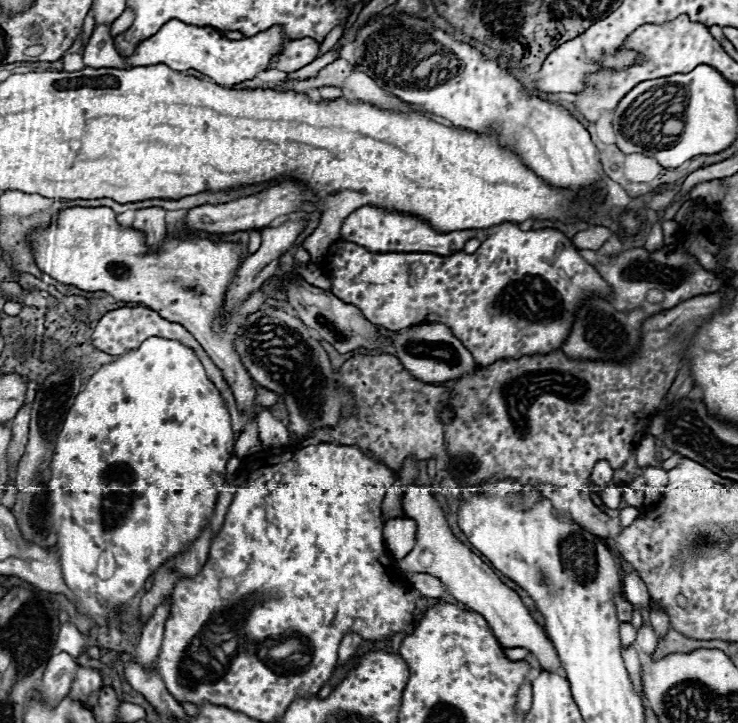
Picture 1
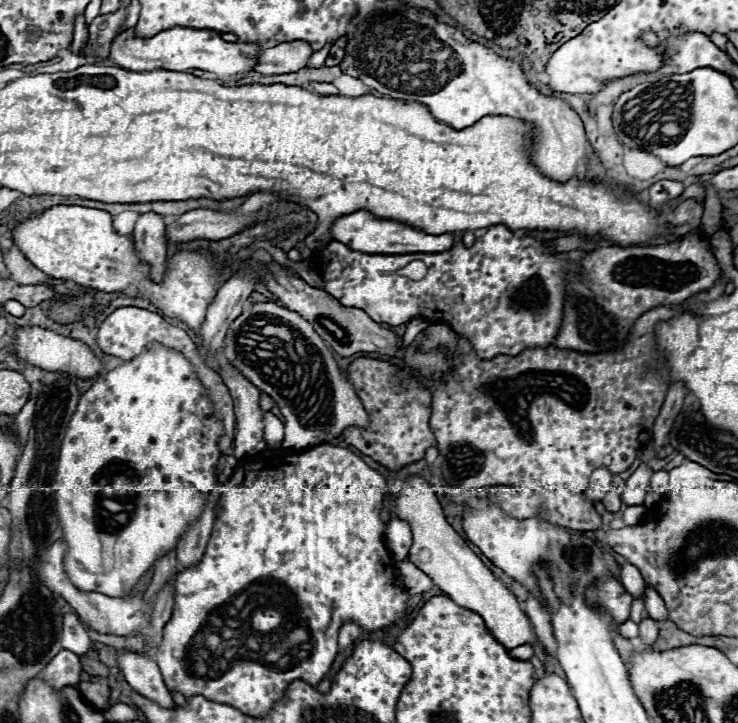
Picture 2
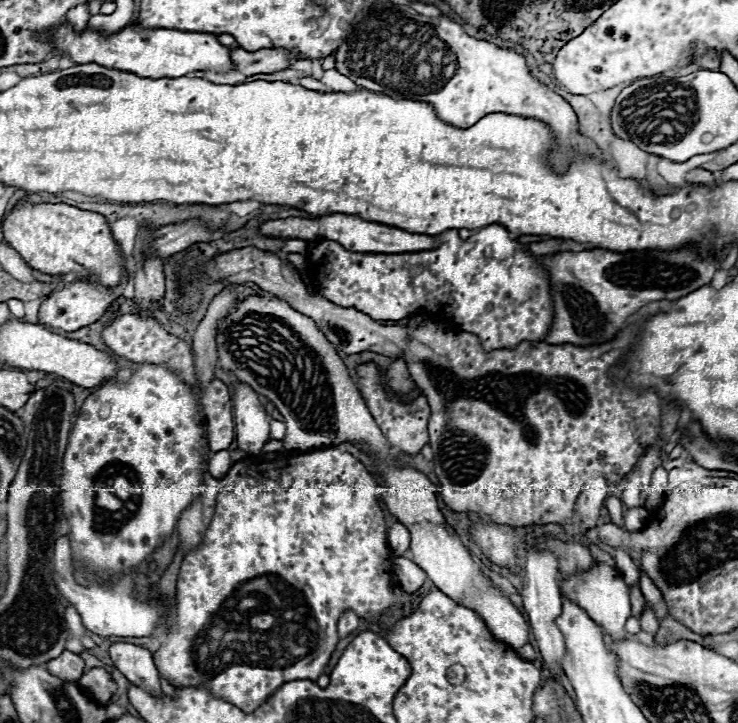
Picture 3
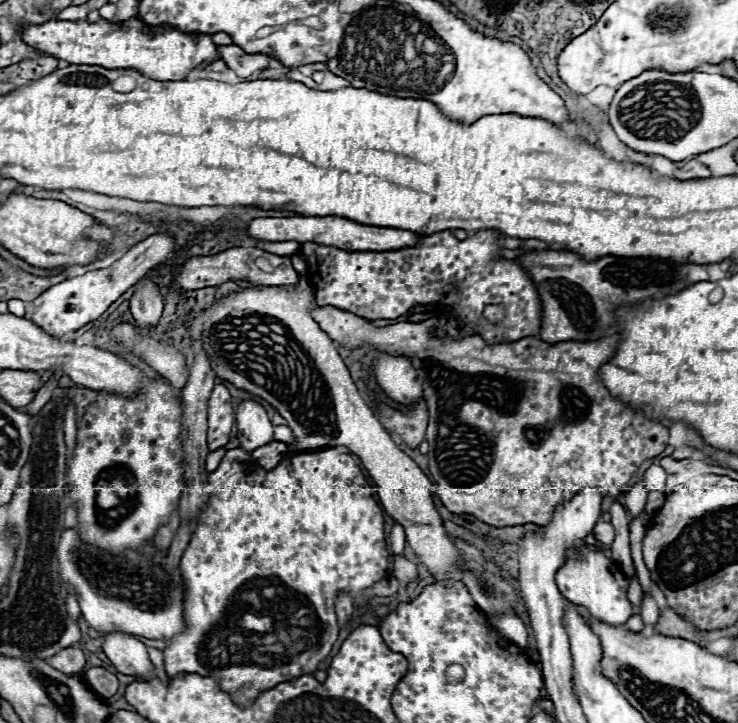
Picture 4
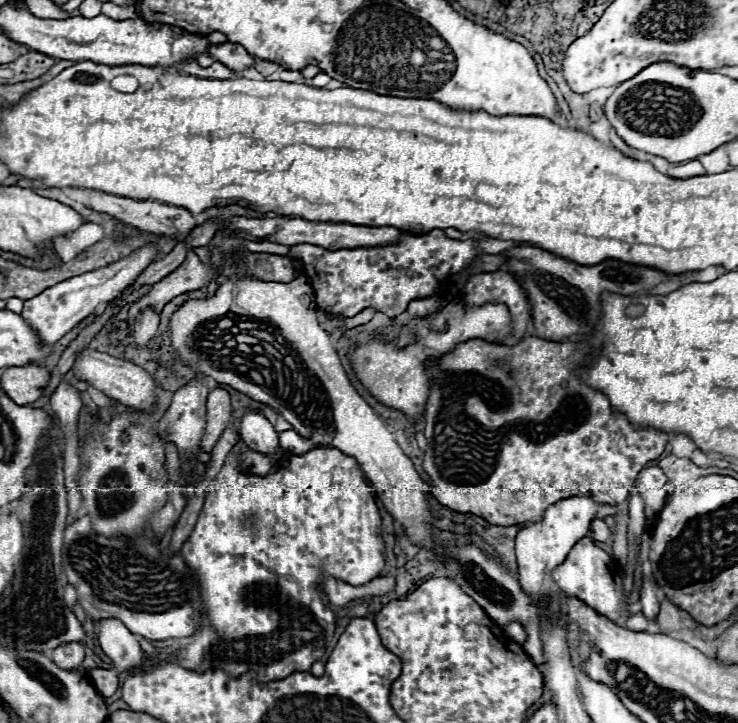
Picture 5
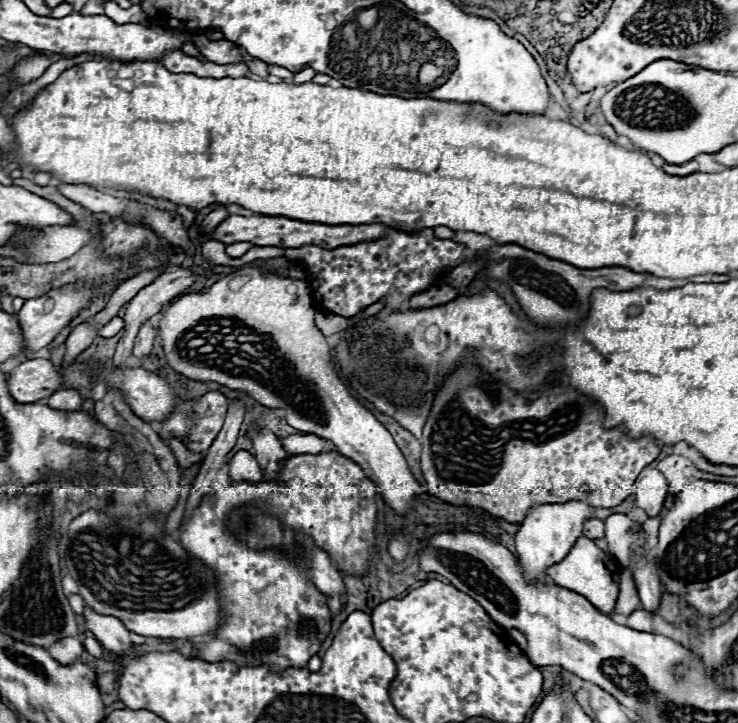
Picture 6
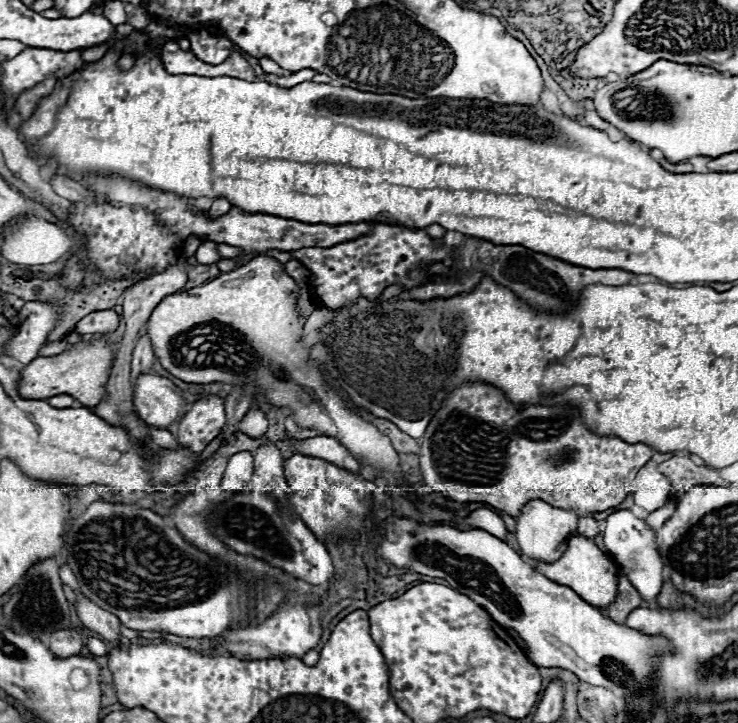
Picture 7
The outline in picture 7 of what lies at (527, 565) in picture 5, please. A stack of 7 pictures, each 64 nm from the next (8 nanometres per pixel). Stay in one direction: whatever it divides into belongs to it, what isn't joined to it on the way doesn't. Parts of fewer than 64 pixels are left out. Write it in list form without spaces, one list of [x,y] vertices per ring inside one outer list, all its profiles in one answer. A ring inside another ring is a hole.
[[[530,500],[518,514],[516,518],[516,540],[520,544],[520,552],[522,556],[530,558],[528,562],[534,564],[538,560],[542,562],[554,562],[562,556],[562,552],[566,550],[568,538],[576,536],[576,522],[578,522],[578,514],[572,510],[562,510],[562,508],[554,508],[542,500]]]

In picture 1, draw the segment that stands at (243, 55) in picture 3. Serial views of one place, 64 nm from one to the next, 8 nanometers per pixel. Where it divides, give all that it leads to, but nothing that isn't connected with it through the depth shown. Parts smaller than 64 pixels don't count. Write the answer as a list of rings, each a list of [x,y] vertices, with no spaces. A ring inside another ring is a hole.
[[[312,38],[290,40],[282,46],[282,50],[276,56],[272,56],[268,68],[280,70],[280,72],[296,72],[316,58],[318,48],[320,48],[320,42],[314,42]]]

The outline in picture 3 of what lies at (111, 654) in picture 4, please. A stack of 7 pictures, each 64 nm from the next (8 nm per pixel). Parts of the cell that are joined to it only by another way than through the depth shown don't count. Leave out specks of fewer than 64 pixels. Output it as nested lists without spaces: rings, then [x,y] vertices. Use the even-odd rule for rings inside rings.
[[[112,642],[108,648],[108,654],[110,654],[114,666],[132,684],[148,690],[154,696],[162,694],[158,670],[156,670],[154,660],[152,660],[152,652],[148,652],[142,646],[132,644],[132,642]]]

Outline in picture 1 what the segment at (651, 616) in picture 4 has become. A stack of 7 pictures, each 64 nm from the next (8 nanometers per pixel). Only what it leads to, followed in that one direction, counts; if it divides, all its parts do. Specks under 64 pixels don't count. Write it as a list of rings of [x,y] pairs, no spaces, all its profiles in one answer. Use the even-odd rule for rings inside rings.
[[[642,626],[640,630],[638,630],[638,638],[636,638],[636,642],[638,642],[638,646],[642,648],[642,652],[644,654],[652,654],[654,652],[654,648],[656,648],[656,642],[658,642],[658,634],[652,630],[652,626]]]

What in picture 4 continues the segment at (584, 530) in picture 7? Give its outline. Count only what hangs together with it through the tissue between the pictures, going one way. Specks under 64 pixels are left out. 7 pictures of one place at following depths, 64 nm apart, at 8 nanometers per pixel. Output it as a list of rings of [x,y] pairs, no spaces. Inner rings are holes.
[[[598,522],[598,524],[594,526],[592,534],[594,534],[594,538],[600,540],[602,544],[612,544],[612,540],[614,540],[614,528],[612,528],[612,524],[608,524],[608,522]]]

